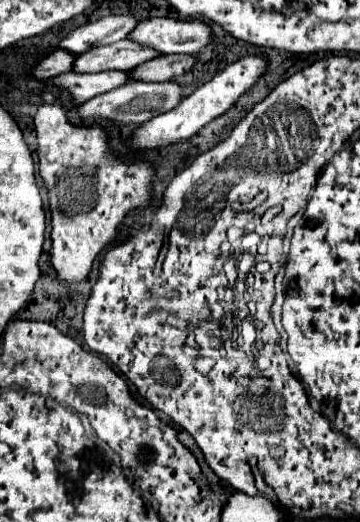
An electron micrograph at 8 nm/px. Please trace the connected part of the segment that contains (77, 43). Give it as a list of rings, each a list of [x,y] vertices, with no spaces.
[[[106,16],[106,18],[100,18],[96,22],[76,28],[72,34],[68,34],[60,42],[60,48],[66,48],[76,54],[88,52],[90,48],[128,38],[128,34],[136,26],[138,26],[138,20],[134,16]]]

